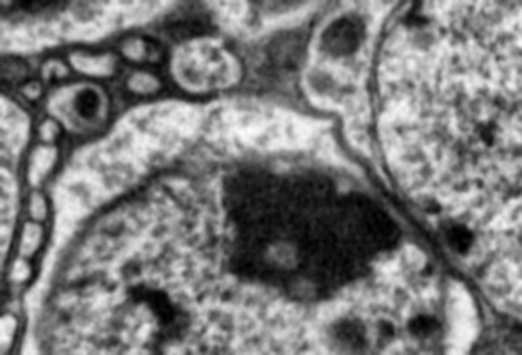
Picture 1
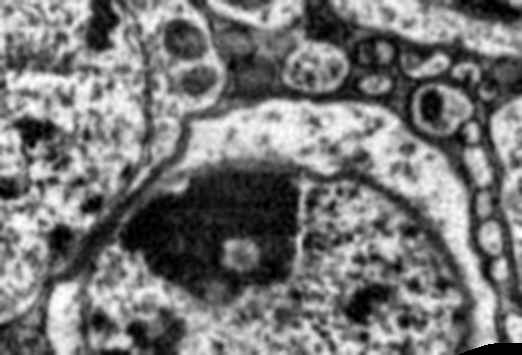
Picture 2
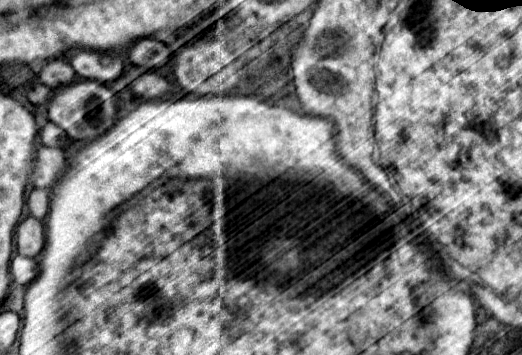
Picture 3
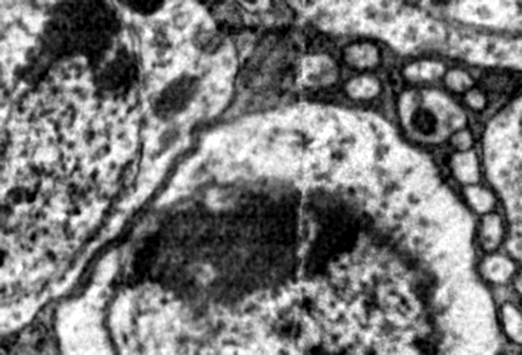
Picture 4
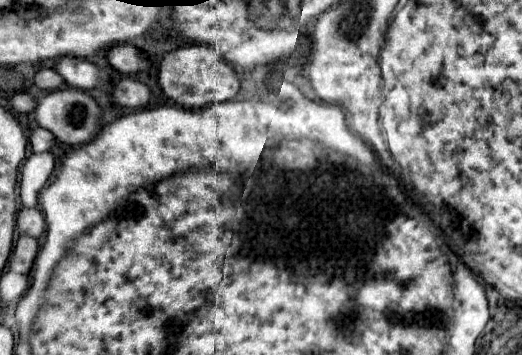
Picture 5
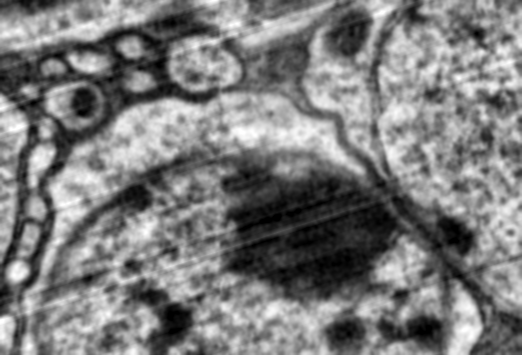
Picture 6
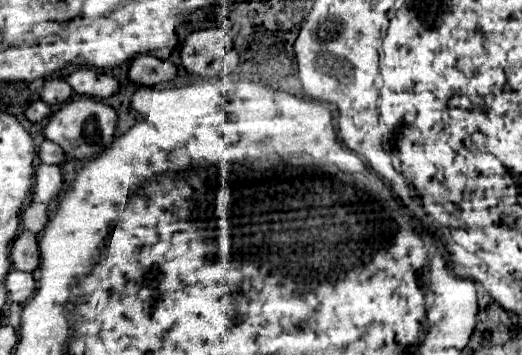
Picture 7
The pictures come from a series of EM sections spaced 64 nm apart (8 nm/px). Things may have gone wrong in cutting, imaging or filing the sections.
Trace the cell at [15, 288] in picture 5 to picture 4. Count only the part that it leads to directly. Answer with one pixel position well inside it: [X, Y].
[497, 268]

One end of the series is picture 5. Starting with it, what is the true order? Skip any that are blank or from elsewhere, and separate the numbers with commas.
5, 6, 1, 2, 3, 7, 4

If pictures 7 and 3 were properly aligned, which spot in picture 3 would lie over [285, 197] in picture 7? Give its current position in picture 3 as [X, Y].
[281, 213]

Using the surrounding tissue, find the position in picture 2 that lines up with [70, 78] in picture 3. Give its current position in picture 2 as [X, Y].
[451, 78]

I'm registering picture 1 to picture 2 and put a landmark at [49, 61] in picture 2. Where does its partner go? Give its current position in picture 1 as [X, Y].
[472, 61]

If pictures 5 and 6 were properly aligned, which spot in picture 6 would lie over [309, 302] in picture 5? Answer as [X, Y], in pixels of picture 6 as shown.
[305, 315]

